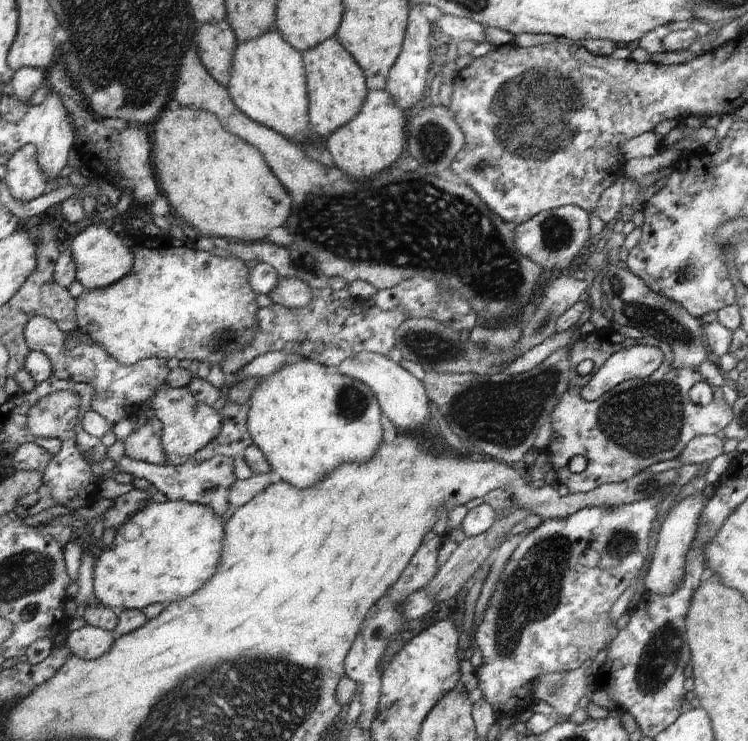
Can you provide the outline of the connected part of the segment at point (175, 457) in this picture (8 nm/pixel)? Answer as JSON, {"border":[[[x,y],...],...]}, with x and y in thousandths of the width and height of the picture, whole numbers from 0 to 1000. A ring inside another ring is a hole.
{"border":[[[222,518],[202,545],[209,561],[219,571],[218,601],[227,615],[227,628],[241,628],[257,619],[298,583],[299,560],[289,551],[266,543],[259,522],[237,525]]]}

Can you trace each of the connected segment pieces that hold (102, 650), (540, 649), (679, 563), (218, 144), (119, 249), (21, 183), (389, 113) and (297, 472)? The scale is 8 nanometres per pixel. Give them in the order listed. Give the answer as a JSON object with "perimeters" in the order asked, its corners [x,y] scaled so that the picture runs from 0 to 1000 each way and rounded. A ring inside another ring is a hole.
{"perimeters":[[[[116,842],[103,852],[91,854],[91,872],[99,884],[111,889],[132,889],[150,880],[156,860],[154,853]]],[[[885,669],[880,672],[860,672],[856,677],[848,680],[834,680],[829,686],[782,686],[774,688],[753,700],[730,700],[725,707],[721,707],[715,714],[705,715],[699,721],[698,730],[693,734],[693,742],[686,748],[686,752],[678,758],[676,767],[672,769],[664,792],[652,815],[651,825],[646,839],[636,846],[635,864],[640,876],[646,880],[646,893],[638,903],[640,916],[640,928],[644,931],[646,941],[655,946],[660,953],[666,976],[675,970],[678,965],[697,962],[713,947],[714,918],[719,912],[730,912],[730,910],[741,910],[749,907],[759,907],[775,901],[783,891],[789,891],[802,880],[810,876],[810,872],[821,864],[828,846],[825,839],[816,834],[816,821],[818,815],[832,804],[832,800],[845,785],[848,780],[856,775],[856,767],[861,764],[861,753],[866,748],[866,731],[869,731],[869,713],[872,704],[877,699],[877,694],[892,680],[892,676],[885,675]]],[[[930,665],[914,675],[909,675],[893,698],[885,704],[882,718],[880,721],[880,731],[874,740],[874,749],[868,762],[868,769],[862,775],[860,788],[864,796],[872,802],[898,802],[906,796],[906,791],[912,791],[912,780],[914,780],[914,764],[917,764],[917,749],[922,742],[924,731],[929,727],[932,713],[936,706],[936,696],[941,688],[947,673],[941,672],[941,667]]],[[[241,143],[235,148],[217,148],[217,155],[211,157],[211,162],[206,167],[203,181],[207,184],[207,224],[210,228],[211,242],[215,247],[221,266],[225,269],[230,286],[241,296],[243,296],[258,317],[270,316],[277,320],[285,320],[294,327],[303,323],[326,325],[326,327],[348,327],[358,325],[368,308],[382,306],[386,301],[388,293],[393,289],[393,267],[388,262],[381,248],[372,240],[370,233],[366,232],[361,224],[360,217],[356,216],[354,206],[349,201],[342,200],[334,194],[334,190],[324,189],[324,185],[309,179],[306,174],[295,166],[294,158],[286,151],[278,148],[262,148],[249,143]]],[[[126,300],[110,312],[94,332],[104,356],[104,379],[114,383],[120,391],[134,391],[155,383],[179,364],[180,341],[178,335],[168,332],[160,320],[143,300]]],[[[35,197],[21,205],[9,220],[7,239],[15,262],[27,273],[43,273],[61,262],[64,238],[56,229],[51,213],[51,200]]],[[[496,121],[489,140],[471,167],[463,167],[436,188],[449,221],[476,240],[495,240],[529,224],[543,211],[545,200],[545,162],[543,150],[517,121]]],[[[410,482],[393,491],[384,491],[366,505],[353,507],[334,537],[332,578],[338,595],[356,611],[370,646],[388,650],[398,659],[422,656],[460,626],[492,626],[513,596],[516,559],[503,528],[479,510],[468,510],[455,502],[439,502],[437,494]]]]}

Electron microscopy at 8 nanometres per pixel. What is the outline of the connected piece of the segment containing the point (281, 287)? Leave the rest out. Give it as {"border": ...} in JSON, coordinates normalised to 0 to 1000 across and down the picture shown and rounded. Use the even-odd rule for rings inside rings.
{"border":[[[397,375],[372,378],[372,386],[361,394],[360,401],[366,409],[380,410],[388,416],[409,416],[421,405],[422,390]]]}

